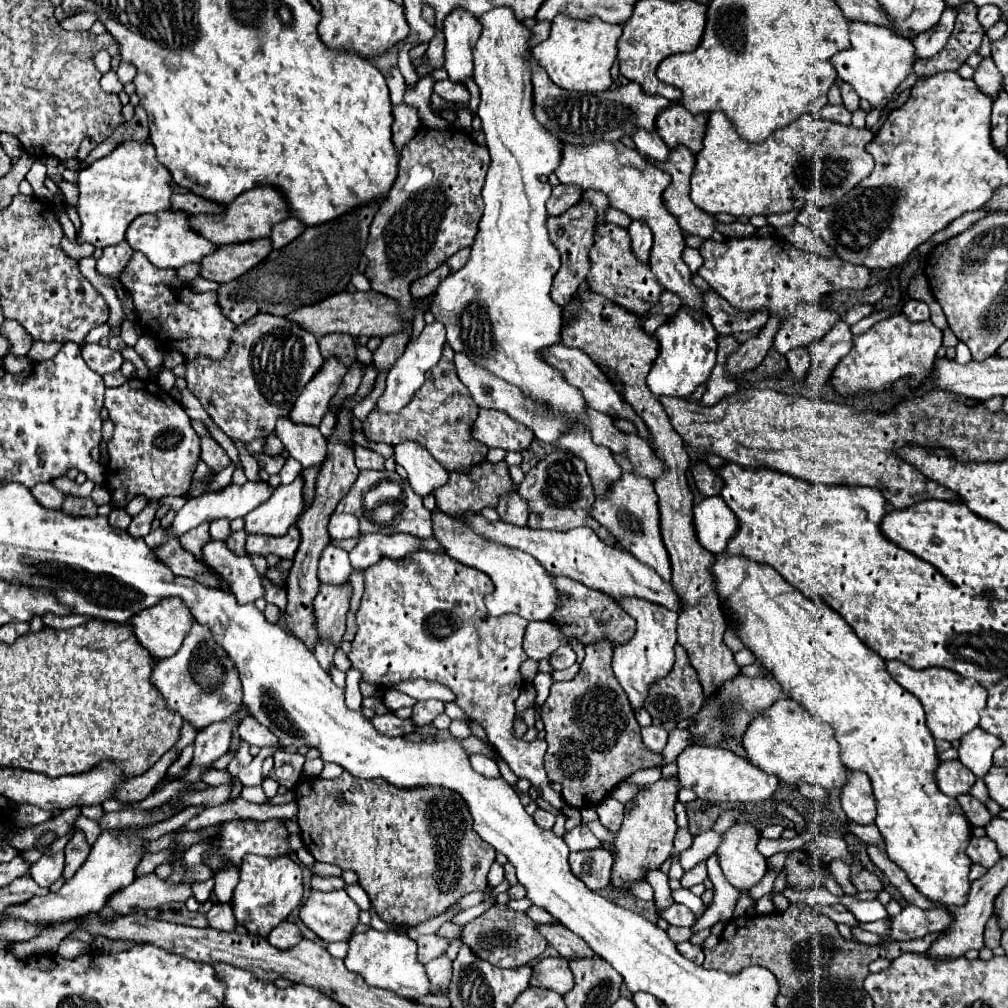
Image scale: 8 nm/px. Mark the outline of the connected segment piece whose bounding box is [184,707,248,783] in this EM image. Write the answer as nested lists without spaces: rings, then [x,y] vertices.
[[[242,707],[240,713],[234,713],[232,717],[220,721],[220,723],[212,723],[208,725],[206,729],[202,729],[196,737],[196,749],[194,749],[194,759],[188,767],[188,775],[184,777],[186,781],[192,781],[192,783],[198,783],[202,773],[206,769],[212,767],[212,763],[222,757],[228,747],[230,747],[230,735],[232,735],[232,729],[240,723],[240,717],[248,715],[248,711]]]

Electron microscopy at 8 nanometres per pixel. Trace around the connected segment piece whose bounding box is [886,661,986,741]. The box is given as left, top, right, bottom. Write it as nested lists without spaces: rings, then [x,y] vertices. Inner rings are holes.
[[[886,661],[886,671],[898,685],[902,685],[914,697],[918,697],[926,711],[926,727],[930,729],[934,739],[956,741],[974,727],[978,727],[980,711],[986,707],[986,689],[978,681],[964,679],[956,671],[948,671],[942,667],[928,667],[916,671],[900,661]]]

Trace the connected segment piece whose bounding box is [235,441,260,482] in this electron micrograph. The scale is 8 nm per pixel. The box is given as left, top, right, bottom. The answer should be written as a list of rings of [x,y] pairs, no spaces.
[[[235,442],[239,452],[239,458],[244,466],[245,475],[249,481],[258,482],[260,481],[259,477],[259,465],[257,461],[250,456],[250,454],[246,451],[246,447],[244,443]]]

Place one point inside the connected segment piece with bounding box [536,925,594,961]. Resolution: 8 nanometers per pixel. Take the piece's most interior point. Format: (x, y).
(569, 946)

